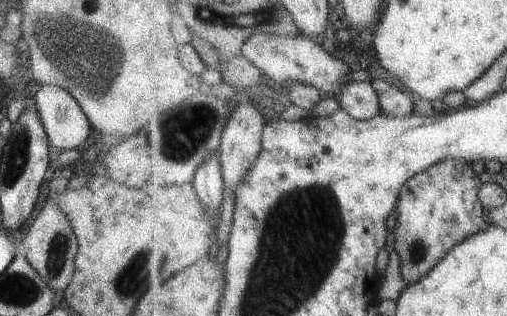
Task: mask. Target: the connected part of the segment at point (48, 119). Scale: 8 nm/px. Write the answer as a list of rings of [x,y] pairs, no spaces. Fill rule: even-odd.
[[[41,84],[33,102],[50,148],[64,151],[82,147],[91,127],[76,100],[65,89]]]

